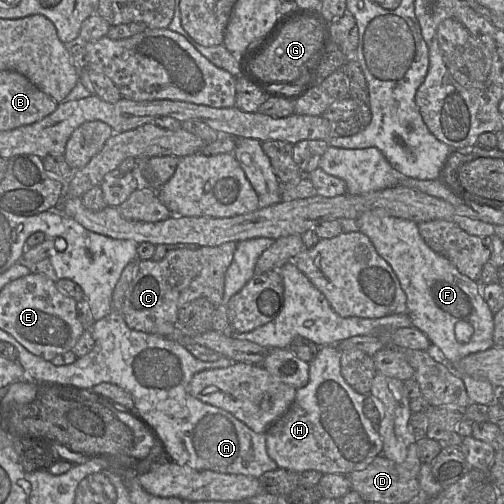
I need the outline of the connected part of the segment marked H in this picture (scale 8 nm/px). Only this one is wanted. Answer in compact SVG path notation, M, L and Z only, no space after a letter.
M335 345L319 348L316 358L309 363L309 382L298 388L289 409L266 431L266 450L278 467L303 472L316 470L322 474L343 474L365 469L382 454L383 442L363 410L365 396L356 392L341 374L341 351Z

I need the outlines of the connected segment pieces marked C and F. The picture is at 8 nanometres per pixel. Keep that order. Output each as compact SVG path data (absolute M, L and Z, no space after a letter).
M237 242L216 247L177 249L167 253L161 261L140 260L138 272L131 282L122 306L127 325L137 331L160 336L175 333L179 310L198 298L206 298L215 306L224 296L225 274L236 250Z
M377 209L363 213L356 221L359 231L369 237L378 254L392 267L407 296L407 314L413 326L429 338L432 348L435 348L435 353L440 358L452 367L465 356L494 346L494 314L483 298L479 282L460 273L447 258L434 252L421 237L418 223Z

